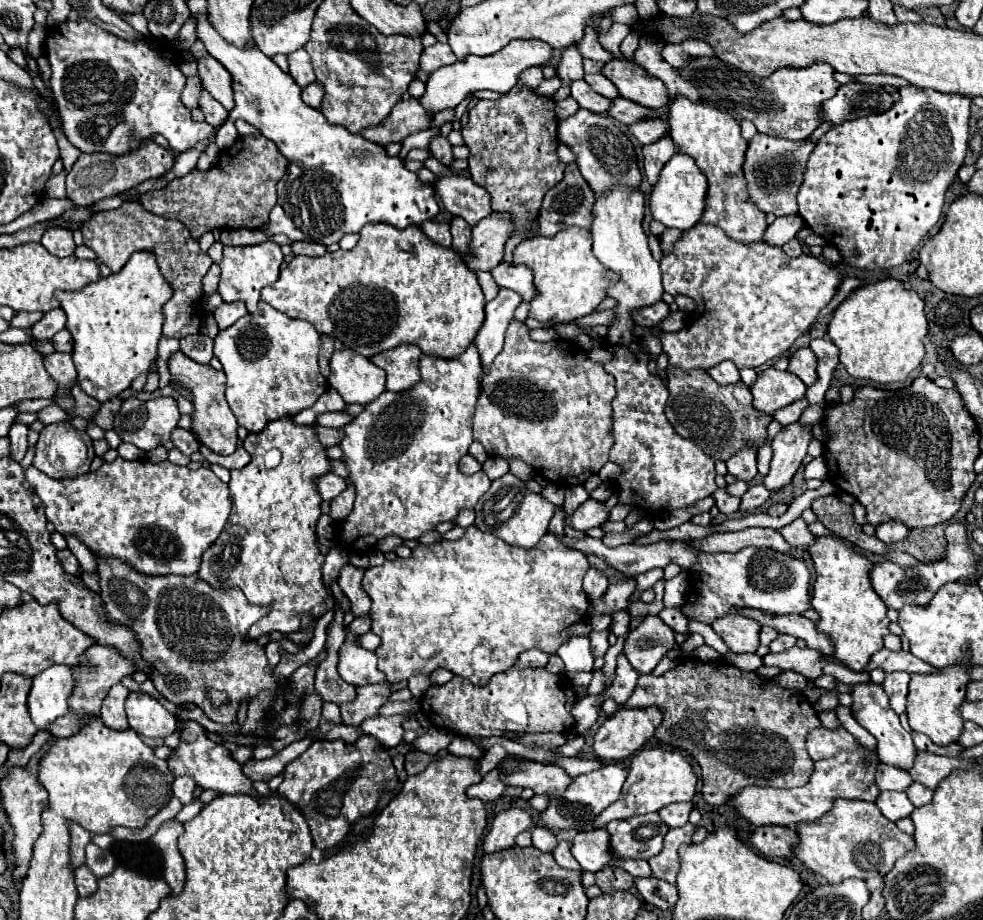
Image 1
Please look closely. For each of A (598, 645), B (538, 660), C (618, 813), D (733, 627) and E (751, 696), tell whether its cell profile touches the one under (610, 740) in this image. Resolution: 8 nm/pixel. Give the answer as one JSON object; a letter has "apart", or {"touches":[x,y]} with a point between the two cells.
{"A":"apart","B":"apart","C":{"touches":[638,751]},"D":"apart","E":{"touches":[648,707]}}

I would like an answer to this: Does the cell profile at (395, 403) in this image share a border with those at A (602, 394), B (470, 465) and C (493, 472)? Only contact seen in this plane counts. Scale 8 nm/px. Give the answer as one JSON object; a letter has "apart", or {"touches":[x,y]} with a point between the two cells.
{"A":{"touches":[475,406]},"B":{"touches":[462,471]},"C":{"touches":[486,475]}}

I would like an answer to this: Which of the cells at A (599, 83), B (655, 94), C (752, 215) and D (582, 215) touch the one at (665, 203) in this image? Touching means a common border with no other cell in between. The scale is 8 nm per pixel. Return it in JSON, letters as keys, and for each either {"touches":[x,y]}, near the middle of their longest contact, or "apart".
{"A":"apart","B":"apart","C":{"touches":[703,173]},"D":"apart"}

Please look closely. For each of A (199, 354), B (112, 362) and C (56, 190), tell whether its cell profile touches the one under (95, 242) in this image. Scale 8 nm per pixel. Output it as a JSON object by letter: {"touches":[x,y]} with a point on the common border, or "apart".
{"A":{"touches":[191,334]},"B":{"touches":[163,277]},"C":"apart"}

